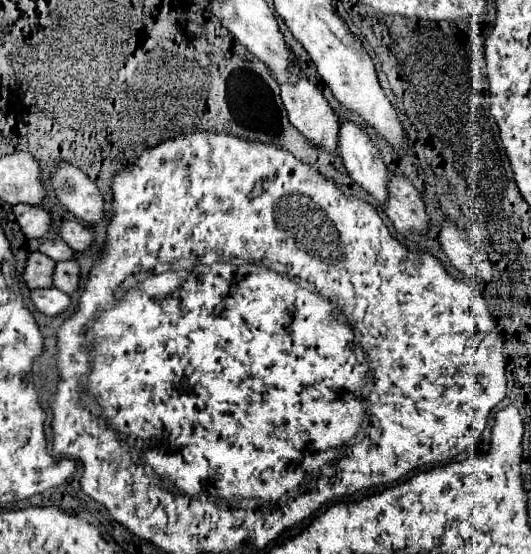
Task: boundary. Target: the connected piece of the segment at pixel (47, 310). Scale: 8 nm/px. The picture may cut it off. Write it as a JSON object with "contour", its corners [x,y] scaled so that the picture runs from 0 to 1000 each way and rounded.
{"contour":[[[81,520],[81,523],[62,523],[58,542],[70,552],[73,563],[89,570],[111,570],[130,560],[134,552],[134,534],[107,523],[107,520]]]}

